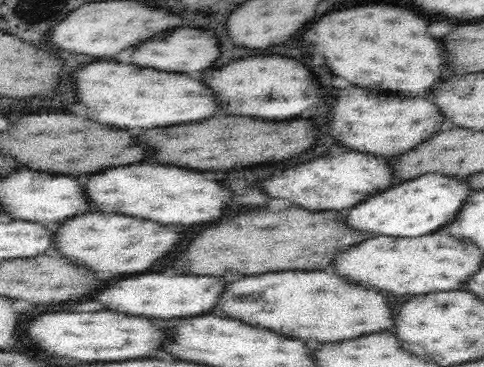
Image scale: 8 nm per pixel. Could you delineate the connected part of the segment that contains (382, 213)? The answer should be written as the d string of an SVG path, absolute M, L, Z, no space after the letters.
M424 174L414 180L406 180L380 194L370 196L362 204L352 206L346 214L340 214L340 222L358 232L372 232L394 238L418 238L424 234L442 232L444 224L454 220L468 190L462 182L440 174Z

